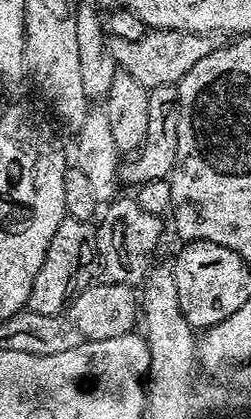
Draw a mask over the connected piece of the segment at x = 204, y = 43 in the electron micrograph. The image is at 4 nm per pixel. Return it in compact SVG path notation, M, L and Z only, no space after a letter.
M153 28L144 31L143 36L136 40L126 40L125 38L108 35L107 52L112 56L116 65L118 65L122 71L128 72L133 78L137 78L137 82L141 86L145 86L150 90L157 86L178 85L179 80L185 78L185 74L189 74L189 70L193 70L193 66L197 66L197 62L201 58L220 51L220 49L224 47L223 40L224 37L219 34L182 32L181 30L173 30L172 28Z

